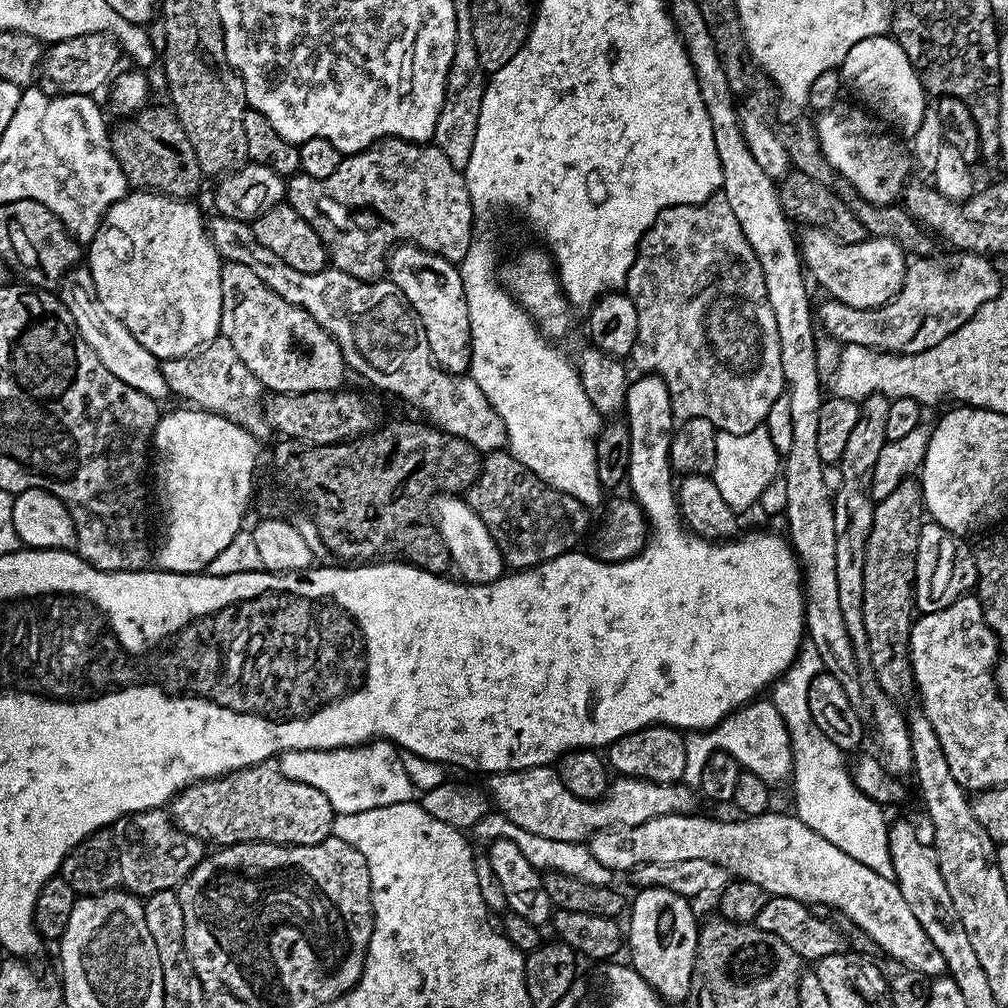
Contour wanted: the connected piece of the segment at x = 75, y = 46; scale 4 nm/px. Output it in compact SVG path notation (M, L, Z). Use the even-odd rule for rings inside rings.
M95 32L78 38L66 38L51 45L40 61L39 79L45 92L58 96L92 96L117 75L116 63L122 60L122 49L111 36Z

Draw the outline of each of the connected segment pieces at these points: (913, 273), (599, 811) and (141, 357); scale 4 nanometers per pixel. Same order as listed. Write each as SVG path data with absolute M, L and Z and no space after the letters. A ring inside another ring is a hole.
M977 252L951 253L953 256L921 256L913 259L904 269L904 281L896 295L880 308L855 308L846 306L838 300L825 299L825 304L818 308L818 324L829 332L833 341L841 345L857 344L874 348L877 352L895 352L906 355L918 354L932 346L938 346L942 338L957 332L979 308L991 305L991 300L1000 292L1002 277L996 271L996 265L987 256L979 256Z
M555 767L523 768L517 772L497 772L487 777L487 795L495 811L523 830L558 842L584 842L603 828L638 826L650 818L675 812L691 813L693 789L684 784L655 784L633 776L616 776L599 800L574 798L558 778Z
M87 267L71 268L58 285L58 295L66 310L74 314L74 322L84 341L92 347L94 354L98 354L102 366L106 366L106 370L110 370L114 378L126 382L126 386L157 402L169 395L166 378L160 369L161 361L150 354L150 350L146 350L146 346L142 346L142 342L138 342L138 338L134 338L134 334L130 334L130 330L126 330L126 326L122 326L122 322L118 322L114 314L110 314L110 310L106 310L106 306L102 306L98 290L94 286L94 278Z

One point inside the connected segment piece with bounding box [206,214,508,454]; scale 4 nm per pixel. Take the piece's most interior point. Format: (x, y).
(381, 337)

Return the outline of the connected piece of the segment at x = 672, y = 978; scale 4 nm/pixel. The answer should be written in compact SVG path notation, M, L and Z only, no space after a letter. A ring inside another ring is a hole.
M641 888L635 893L637 896L630 900L630 912L632 917L626 924L626 952L632 955L630 967L639 974L656 995L665 1001L683 1001L690 990L692 971L696 965L696 933L698 931L698 919L692 913L689 897L674 894L674 890L665 888Z

